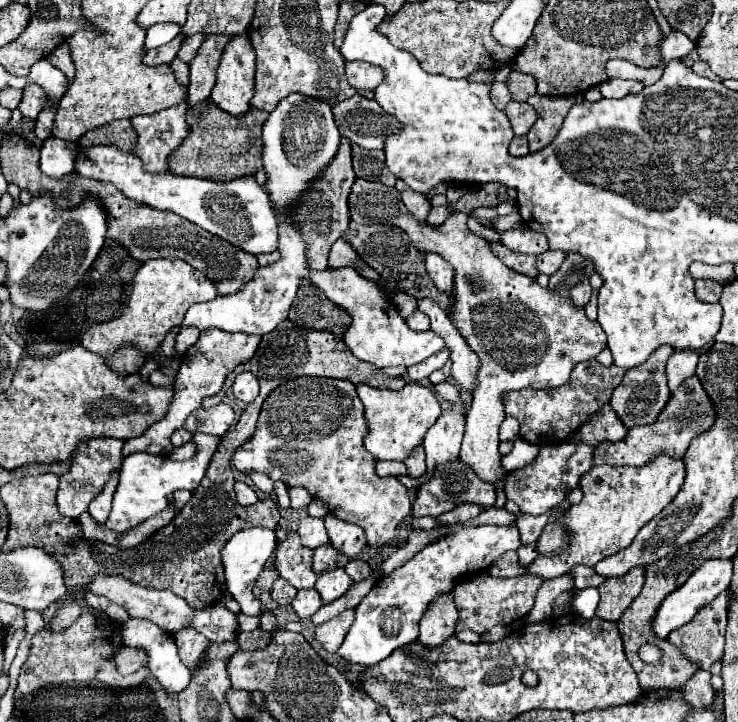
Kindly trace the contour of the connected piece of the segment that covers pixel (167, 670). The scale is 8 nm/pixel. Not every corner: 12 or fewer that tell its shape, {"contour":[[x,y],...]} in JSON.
{"contour":[[149,620],[121,624],[123,644],[145,650],[149,670],[168,693],[192,672],[175,640]]}

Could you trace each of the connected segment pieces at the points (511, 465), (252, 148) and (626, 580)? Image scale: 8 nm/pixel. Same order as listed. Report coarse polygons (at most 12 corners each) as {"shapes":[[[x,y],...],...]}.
{"shapes":[[[522,438],[514,442],[502,465],[511,470],[533,462],[540,447]],[[203,100],[169,156],[175,174],[233,180],[261,164],[265,110]],[[645,568],[610,577],[598,588],[596,615],[621,618],[639,596]]]}

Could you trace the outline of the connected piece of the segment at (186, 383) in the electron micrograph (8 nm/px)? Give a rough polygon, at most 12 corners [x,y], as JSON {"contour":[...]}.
{"contour":[[203,330],[183,356],[165,418],[131,438],[133,452],[169,454],[169,438],[261,336]]}

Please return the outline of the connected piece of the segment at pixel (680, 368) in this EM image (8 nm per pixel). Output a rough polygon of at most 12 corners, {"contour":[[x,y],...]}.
{"contour":[[675,352],[667,360],[667,378],[675,390],[695,374],[697,352]]}

